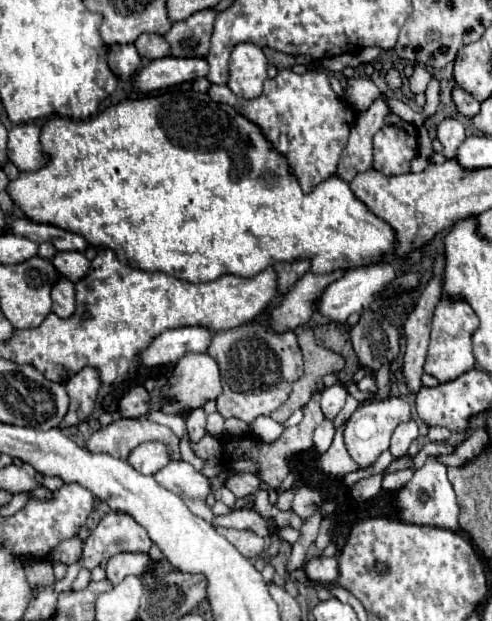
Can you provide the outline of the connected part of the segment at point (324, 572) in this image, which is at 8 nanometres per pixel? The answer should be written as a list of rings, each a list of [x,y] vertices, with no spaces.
[[[315,556],[305,562],[305,574],[309,580],[317,582],[337,582],[339,570],[337,570],[337,558],[327,556]]]

